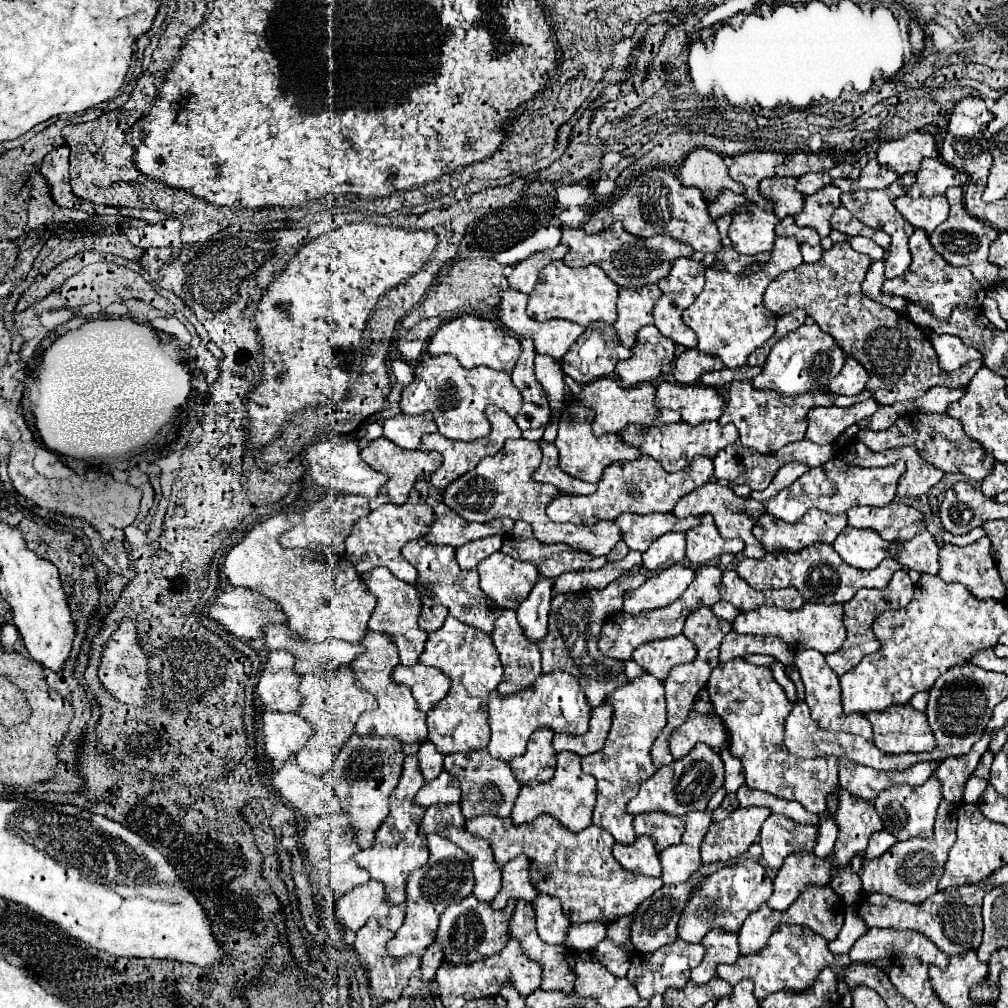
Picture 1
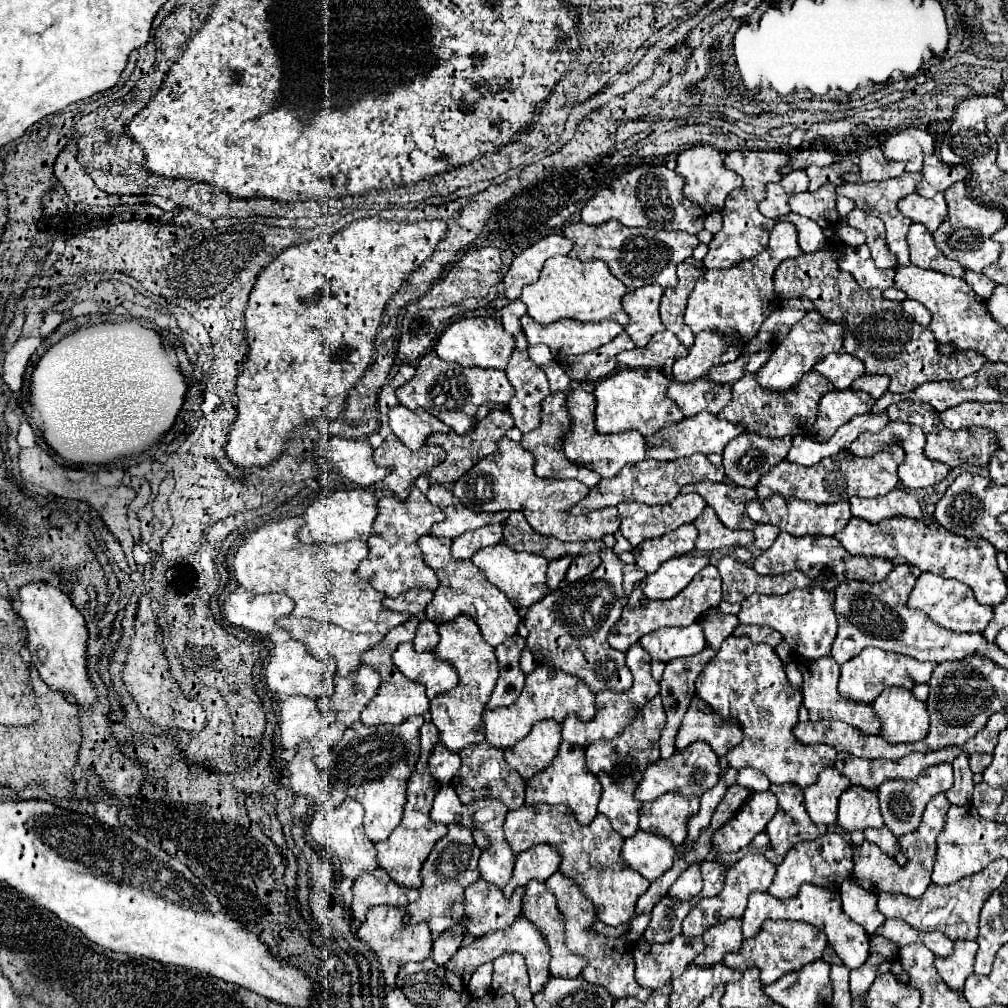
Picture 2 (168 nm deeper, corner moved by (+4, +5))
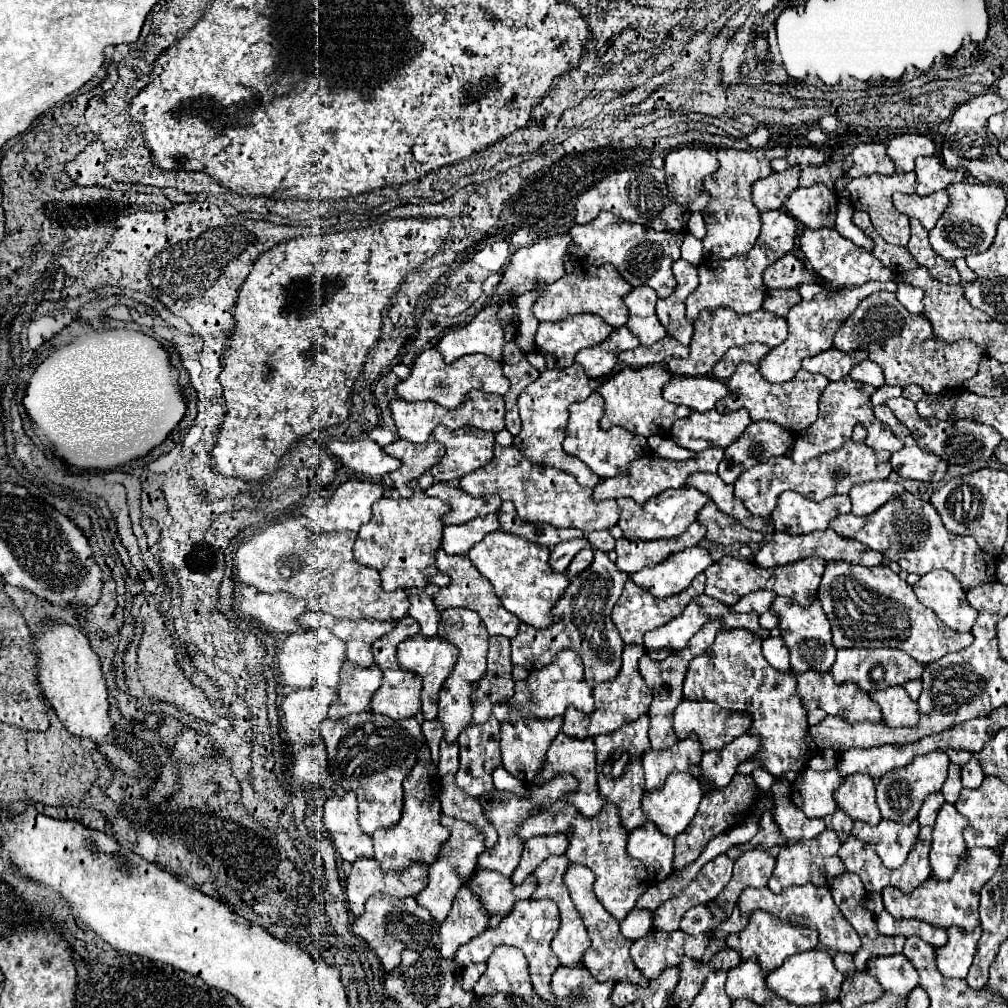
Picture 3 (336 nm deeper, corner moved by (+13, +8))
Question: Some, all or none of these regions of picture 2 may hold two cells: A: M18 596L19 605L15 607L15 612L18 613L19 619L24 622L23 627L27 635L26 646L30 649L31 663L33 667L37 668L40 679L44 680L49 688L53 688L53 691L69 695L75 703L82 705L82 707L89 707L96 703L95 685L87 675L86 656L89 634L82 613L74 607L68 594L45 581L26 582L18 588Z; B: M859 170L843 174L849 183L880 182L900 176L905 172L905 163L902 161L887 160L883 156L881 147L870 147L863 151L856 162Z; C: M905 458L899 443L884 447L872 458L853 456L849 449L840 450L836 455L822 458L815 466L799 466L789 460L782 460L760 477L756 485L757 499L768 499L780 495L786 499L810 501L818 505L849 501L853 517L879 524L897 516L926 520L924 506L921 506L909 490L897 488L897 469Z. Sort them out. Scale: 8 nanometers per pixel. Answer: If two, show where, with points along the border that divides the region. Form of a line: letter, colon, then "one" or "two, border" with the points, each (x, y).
A: one
B: one
C: two, border (895, 487), (884, 495), (872, 497), (853, 495), (848, 500)

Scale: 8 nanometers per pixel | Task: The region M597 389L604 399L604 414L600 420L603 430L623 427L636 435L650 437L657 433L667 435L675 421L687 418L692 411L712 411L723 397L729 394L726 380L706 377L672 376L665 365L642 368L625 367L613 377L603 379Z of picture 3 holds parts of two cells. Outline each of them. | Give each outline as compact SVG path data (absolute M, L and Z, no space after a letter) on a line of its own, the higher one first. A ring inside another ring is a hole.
M662 364L642 368L627 366L613 377L603 379L601 387L597 389L604 399L604 414L599 423L600 428L607 430L615 426L623 427L646 438L657 433L667 435L675 421L687 418L692 413L691 408L671 404L664 398L663 388L671 379L672 373Z
M679 377L672 379L663 388L664 398L674 405L684 405L692 411L712 411L723 397L729 394L726 380L706 377Z

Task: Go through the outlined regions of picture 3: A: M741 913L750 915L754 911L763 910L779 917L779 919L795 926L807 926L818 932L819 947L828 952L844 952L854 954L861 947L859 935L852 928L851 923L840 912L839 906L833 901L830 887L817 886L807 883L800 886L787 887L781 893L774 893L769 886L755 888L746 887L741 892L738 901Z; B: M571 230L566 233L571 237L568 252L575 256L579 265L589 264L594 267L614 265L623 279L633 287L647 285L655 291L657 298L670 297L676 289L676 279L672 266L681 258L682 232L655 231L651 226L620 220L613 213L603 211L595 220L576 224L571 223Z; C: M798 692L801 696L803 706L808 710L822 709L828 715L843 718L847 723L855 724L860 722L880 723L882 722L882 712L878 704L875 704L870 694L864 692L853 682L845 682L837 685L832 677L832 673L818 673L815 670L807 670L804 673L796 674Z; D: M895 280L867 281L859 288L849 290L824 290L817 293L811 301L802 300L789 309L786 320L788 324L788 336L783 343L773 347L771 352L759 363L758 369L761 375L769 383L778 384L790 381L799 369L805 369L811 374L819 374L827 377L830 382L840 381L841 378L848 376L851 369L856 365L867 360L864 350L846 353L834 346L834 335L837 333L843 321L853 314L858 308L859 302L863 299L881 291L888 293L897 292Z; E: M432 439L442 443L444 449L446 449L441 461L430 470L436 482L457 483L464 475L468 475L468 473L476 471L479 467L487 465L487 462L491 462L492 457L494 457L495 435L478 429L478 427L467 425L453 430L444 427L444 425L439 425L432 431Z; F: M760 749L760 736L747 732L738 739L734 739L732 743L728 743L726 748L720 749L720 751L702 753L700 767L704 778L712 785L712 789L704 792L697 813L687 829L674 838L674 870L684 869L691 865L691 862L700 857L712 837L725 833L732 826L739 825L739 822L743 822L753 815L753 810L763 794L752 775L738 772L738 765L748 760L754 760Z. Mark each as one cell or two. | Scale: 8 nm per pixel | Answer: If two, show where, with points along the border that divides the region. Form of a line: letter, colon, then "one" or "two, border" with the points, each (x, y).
A: one
B: one
C: one
D: two, border (833, 346), (813, 356), (807, 356), (801, 362), (802, 367)
E: one
F: two, border (738, 772), (724, 786), (712, 789)

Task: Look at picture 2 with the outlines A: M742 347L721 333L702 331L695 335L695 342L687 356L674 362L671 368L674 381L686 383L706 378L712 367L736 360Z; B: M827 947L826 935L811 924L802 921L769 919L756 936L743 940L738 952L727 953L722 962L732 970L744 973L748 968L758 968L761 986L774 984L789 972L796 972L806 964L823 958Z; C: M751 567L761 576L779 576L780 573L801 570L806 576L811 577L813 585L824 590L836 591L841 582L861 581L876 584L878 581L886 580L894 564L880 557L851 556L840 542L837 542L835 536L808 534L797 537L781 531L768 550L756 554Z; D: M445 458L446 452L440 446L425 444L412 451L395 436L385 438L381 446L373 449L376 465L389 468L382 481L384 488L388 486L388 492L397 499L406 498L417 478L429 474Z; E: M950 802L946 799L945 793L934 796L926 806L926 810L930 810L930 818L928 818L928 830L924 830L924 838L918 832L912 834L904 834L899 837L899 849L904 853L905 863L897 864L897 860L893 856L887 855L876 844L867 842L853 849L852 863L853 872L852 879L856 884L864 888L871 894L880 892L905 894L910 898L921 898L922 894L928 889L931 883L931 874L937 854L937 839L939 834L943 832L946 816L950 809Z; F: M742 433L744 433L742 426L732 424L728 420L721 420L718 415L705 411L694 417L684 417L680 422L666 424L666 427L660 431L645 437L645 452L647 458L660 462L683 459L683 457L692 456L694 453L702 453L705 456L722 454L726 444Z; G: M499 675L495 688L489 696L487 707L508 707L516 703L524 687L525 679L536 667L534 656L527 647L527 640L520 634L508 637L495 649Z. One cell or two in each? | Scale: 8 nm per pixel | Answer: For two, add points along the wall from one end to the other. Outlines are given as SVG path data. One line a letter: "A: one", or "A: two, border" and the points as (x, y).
A: one
B: one
C: one
D: one
E: one
F: one
G: two, border (526, 646), (519, 656), (519, 667), (526, 675)

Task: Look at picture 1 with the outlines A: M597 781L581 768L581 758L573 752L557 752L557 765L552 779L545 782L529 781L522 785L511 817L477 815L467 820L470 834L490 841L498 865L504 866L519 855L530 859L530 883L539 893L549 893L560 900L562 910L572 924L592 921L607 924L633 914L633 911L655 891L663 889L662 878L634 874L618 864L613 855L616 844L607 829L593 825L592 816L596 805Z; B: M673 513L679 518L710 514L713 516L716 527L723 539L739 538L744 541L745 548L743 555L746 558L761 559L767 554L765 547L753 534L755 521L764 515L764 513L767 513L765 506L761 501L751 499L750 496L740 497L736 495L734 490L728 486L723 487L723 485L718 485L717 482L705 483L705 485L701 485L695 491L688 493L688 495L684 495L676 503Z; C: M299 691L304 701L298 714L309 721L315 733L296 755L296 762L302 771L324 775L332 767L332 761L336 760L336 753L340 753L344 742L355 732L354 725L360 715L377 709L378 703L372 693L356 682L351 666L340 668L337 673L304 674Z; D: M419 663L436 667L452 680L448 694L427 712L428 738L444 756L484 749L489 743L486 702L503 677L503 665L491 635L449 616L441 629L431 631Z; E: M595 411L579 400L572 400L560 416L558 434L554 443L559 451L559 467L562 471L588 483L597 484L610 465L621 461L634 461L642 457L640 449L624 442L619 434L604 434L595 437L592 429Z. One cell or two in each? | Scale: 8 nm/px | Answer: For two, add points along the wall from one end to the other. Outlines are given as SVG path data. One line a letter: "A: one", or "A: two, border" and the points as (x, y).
A: two, border (510, 818), (519, 824), (529, 822), (539, 814), (547, 812), (574, 832), (592, 825)
B: one
C: one
D: one
E: one

